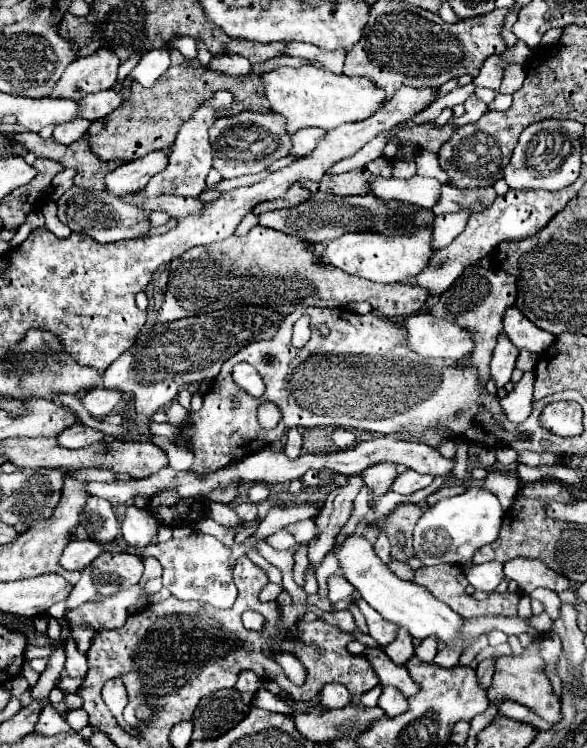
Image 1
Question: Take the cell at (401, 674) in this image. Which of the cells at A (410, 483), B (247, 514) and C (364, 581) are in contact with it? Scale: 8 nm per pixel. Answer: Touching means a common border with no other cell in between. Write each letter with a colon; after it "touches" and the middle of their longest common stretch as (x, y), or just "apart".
A: apart
B: apart
C: apart

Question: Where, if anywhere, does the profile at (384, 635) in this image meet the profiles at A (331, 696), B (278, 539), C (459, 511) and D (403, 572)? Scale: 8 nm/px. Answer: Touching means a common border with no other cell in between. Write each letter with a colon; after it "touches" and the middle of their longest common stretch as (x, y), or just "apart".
A: apart
B: apart
C: apart
D: apart

